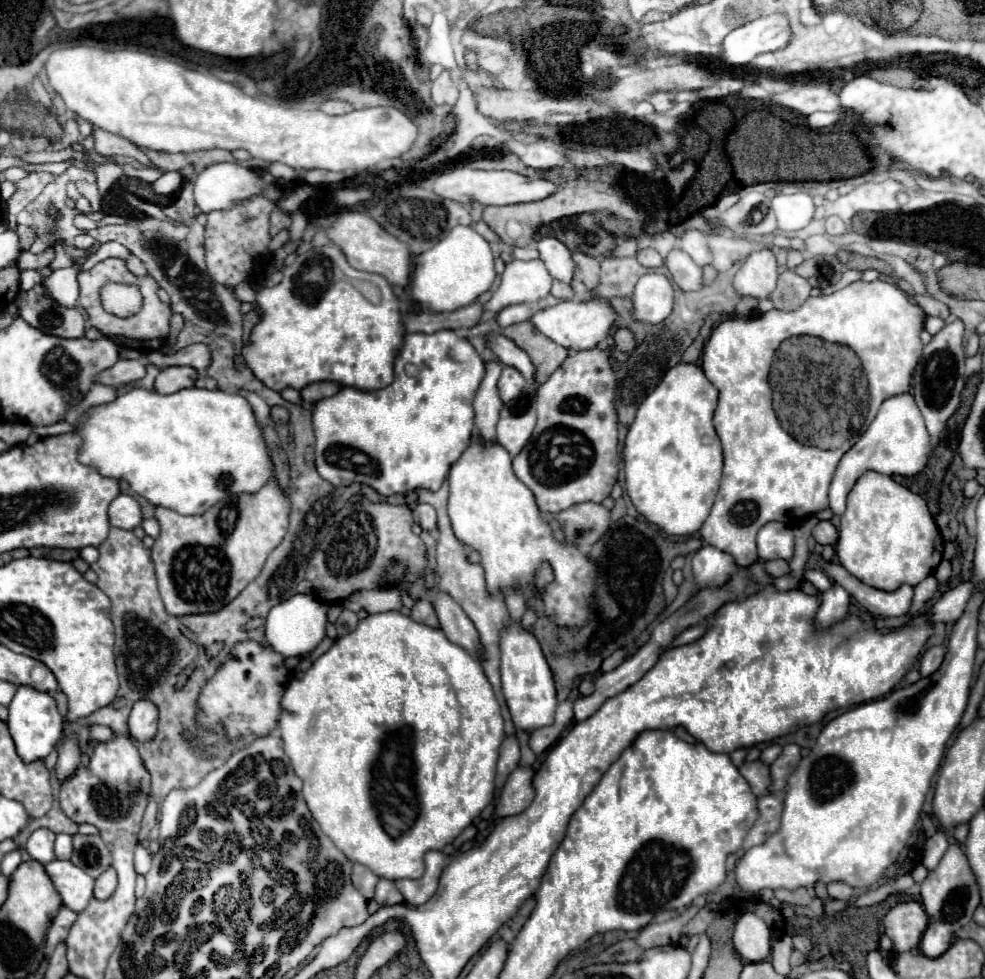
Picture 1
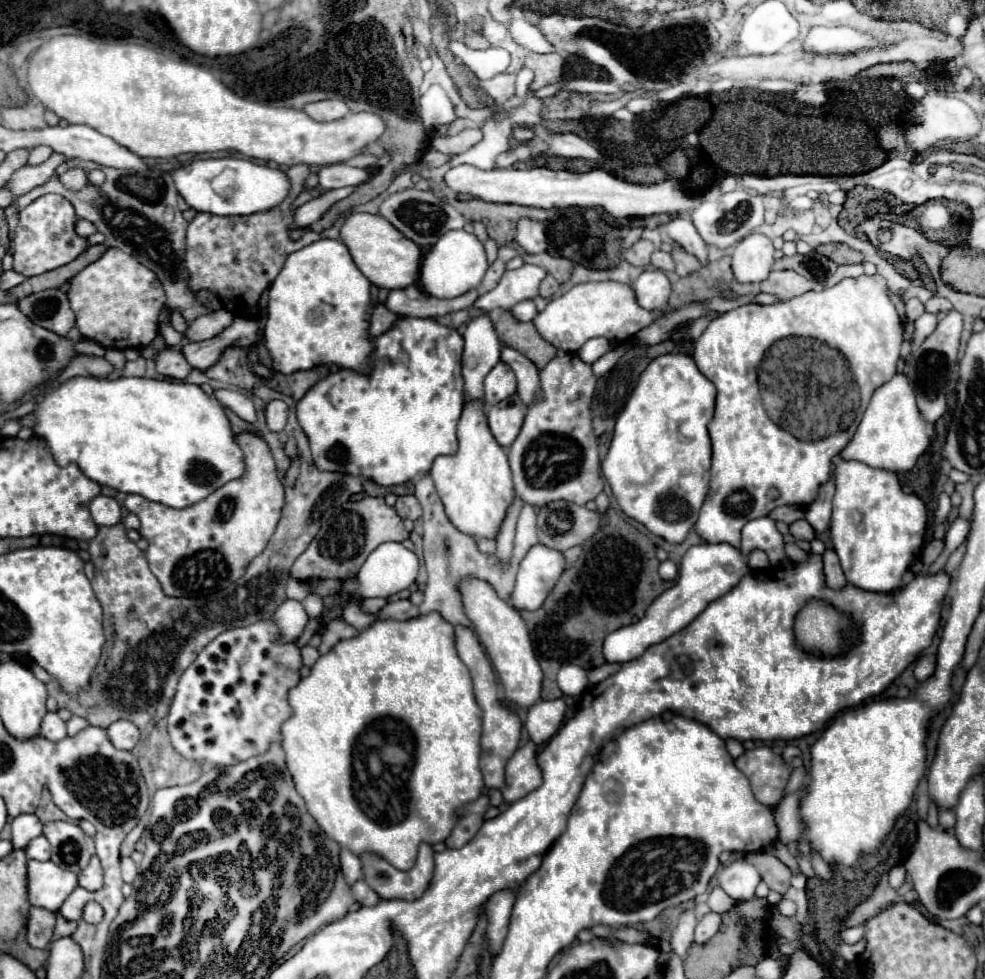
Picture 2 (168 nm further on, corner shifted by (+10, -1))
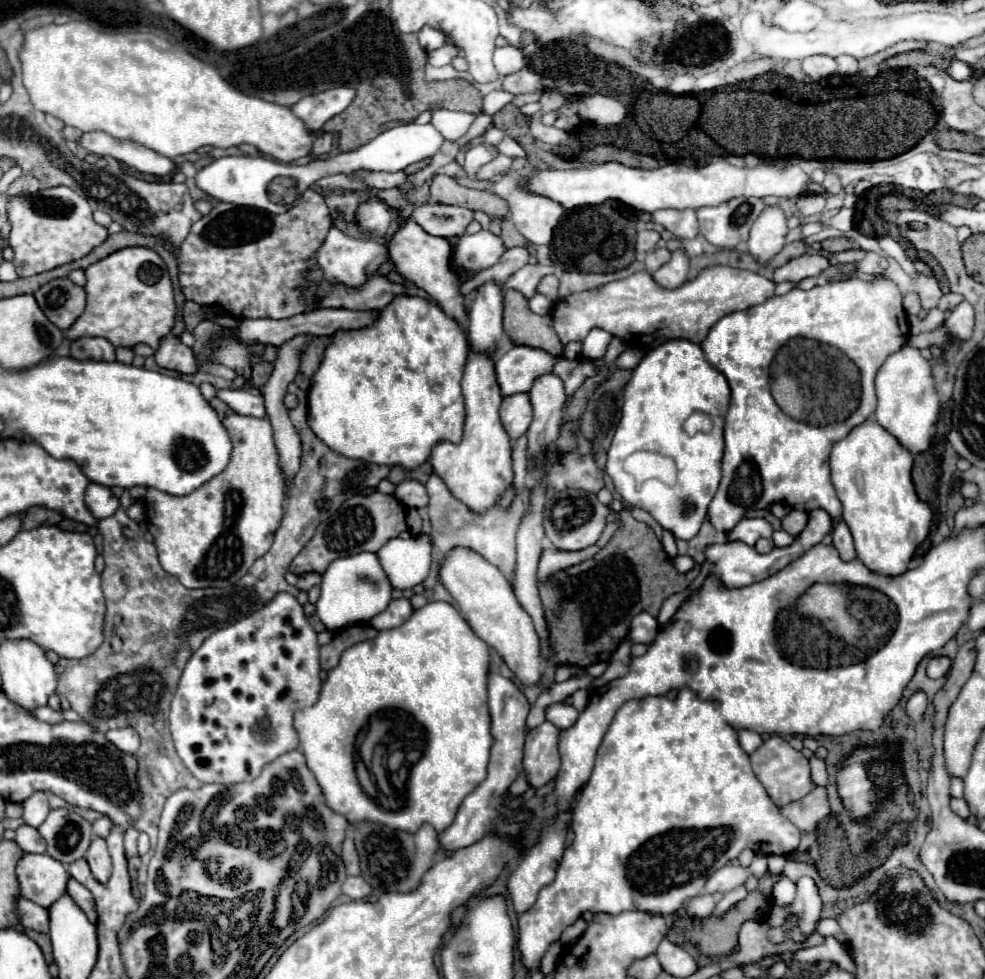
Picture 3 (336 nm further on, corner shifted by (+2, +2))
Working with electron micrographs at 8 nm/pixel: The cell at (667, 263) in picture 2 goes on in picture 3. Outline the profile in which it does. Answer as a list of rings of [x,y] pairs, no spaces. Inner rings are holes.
[[[656,248],[656,250],[652,250],[650,254],[644,256],[644,264],[646,264],[648,272],[654,272],[654,270],[658,270],[662,264],[666,264],[666,262],[670,260],[670,256],[672,256],[670,250],[666,250],[666,248]]]

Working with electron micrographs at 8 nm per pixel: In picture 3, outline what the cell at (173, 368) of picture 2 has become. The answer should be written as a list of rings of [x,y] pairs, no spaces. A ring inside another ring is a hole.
[[[172,334],[162,338],[160,348],[156,350],[156,364],[160,368],[176,370],[182,374],[196,374],[198,372],[198,362],[196,362],[192,348],[182,344],[180,338],[176,338]]]

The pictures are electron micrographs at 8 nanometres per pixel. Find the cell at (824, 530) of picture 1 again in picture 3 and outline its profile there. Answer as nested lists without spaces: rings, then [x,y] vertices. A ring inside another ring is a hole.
[[[792,510],[786,518],[782,518],[782,528],[792,536],[798,536],[806,528],[806,524],[808,524],[808,514],[800,510]]]

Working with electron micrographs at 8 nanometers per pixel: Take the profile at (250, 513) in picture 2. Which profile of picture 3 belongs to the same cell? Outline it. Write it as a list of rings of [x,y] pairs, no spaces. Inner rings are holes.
[[[230,414],[224,418],[224,426],[232,438],[234,450],[228,468],[218,474],[218,478],[212,478],[206,482],[206,486],[194,490],[190,496],[170,496],[150,488],[144,498],[144,508],[148,512],[148,532],[154,536],[160,566],[186,588],[234,586],[242,576],[248,574],[254,560],[270,550],[274,532],[278,530],[284,514],[284,476],[278,462],[270,420]]]

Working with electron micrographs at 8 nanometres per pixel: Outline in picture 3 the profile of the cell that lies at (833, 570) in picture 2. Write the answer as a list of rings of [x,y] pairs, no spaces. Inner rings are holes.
[[[840,520],[840,522],[834,526],[834,530],[832,530],[832,544],[834,544],[834,548],[838,550],[838,554],[840,554],[840,558],[842,558],[844,562],[850,562],[850,560],[856,558],[852,534],[850,534],[848,526],[846,526],[842,520]]]

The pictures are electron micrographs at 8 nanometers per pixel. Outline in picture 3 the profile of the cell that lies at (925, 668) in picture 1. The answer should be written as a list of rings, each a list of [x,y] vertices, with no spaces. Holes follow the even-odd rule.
[[[946,656],[930,658],[930,662],[928,662],[928,666],[926,666],[926,674],[928,674],[930,678],[942,678],[942,676],[948,674],[950,664],[952,664],[952,660],[946,658]]]

